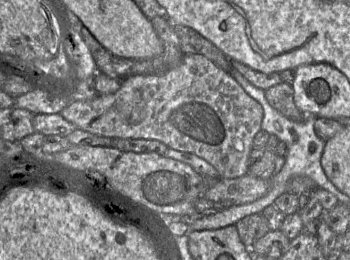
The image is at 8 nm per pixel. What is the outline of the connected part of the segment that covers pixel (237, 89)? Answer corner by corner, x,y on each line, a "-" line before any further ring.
197,54
184,55
180,65
164,73
122,79
121,87
113,94
97,95
92,100
71,101
60,114
77,129
98,136
157,140
171,149
194,154
211,164
223,179
234,179
247,174
253,139
262,129
263,120
262,106
228,72

